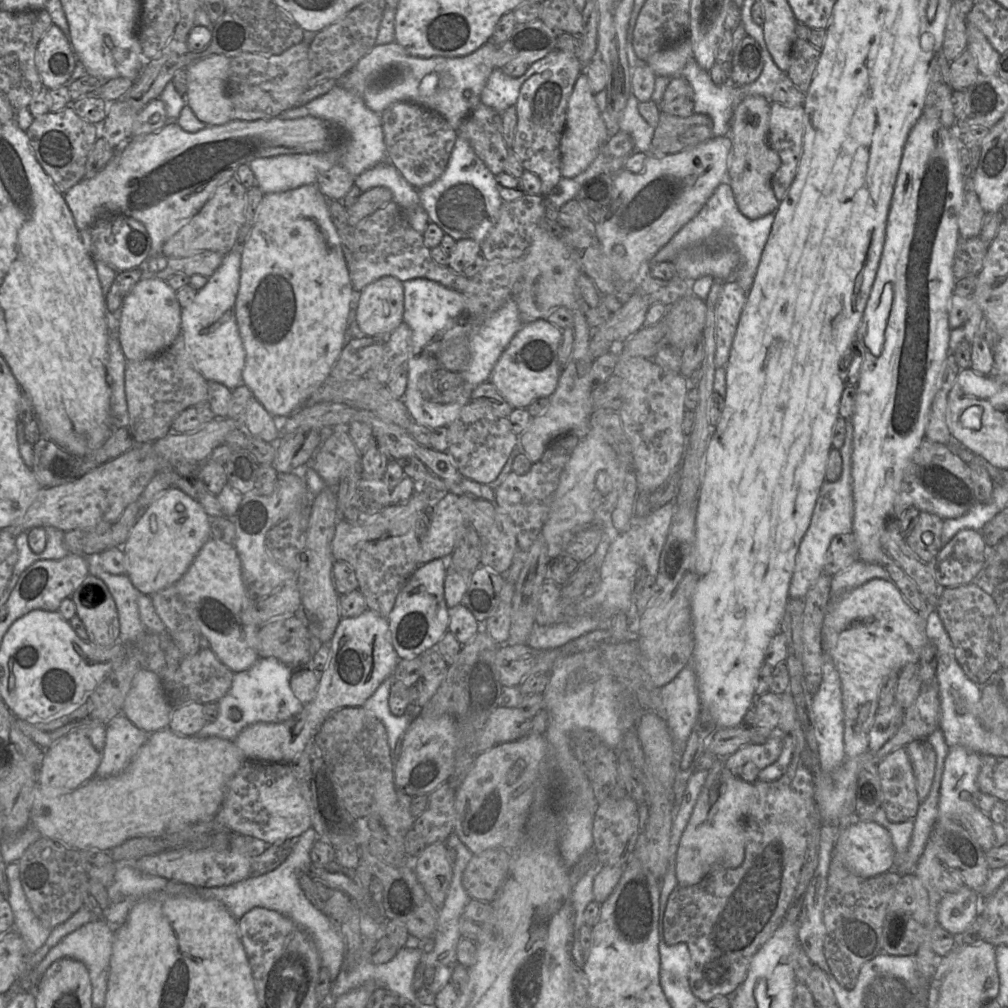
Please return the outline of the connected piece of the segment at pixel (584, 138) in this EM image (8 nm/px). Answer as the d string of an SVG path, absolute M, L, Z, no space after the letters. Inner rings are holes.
M585 70L578 76L568 100L567 118L560 140L561 176L572 178L583 172L609 138L606 124L595 102Z

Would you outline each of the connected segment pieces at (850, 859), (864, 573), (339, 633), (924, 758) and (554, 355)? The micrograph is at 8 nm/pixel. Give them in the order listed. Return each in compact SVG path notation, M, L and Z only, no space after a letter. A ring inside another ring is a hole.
M855 819L841 827L835 839L834 852L851 873L864 879L884 874L894 869L896 864L896 852L889 831L873 821Z
M857 561L831 576L831 604L847 591L861 586L874 578L889 579L888 572L877 563Z
M371 609L355 617L342 618L330 644L330 657L320 674L316 695L303 705L299 714L280 723L251 724L233 740L247 760L289 763L305 750L332 712L344 707L363 706L379 685L393 675L401 660L392 644L388 619Z
M927 739L915 740L906 746L916 779L916 789L922 802L928 796L936 767L936 753Z
M547 319L525 324L514 335L494 366L489 380L513 409L527 408L534 400L553 394L562 369L558 361L561 340L562 330Z

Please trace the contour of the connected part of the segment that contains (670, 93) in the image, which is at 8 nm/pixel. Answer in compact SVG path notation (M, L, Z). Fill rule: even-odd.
M682 76L670 79L659 104L661 112L680 117L688 117L694 113L693 89Z

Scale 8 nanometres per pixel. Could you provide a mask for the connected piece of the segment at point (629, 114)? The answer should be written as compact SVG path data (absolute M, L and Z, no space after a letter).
M631 93L620 117L620 131L628 133L634 143L634 152L649 154L654 134L652 127L638 111L638 99Z

